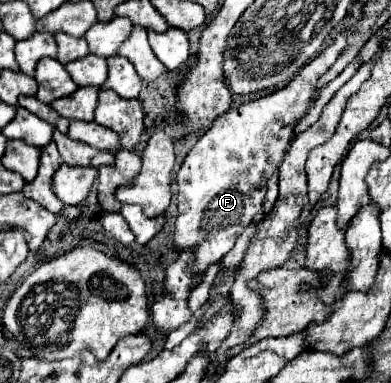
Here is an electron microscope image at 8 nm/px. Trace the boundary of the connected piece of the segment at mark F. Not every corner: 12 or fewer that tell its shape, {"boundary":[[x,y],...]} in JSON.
{"boundary":[[344,28],[282,90],[218,116],[176,176],[198,278],[262,210]]}

